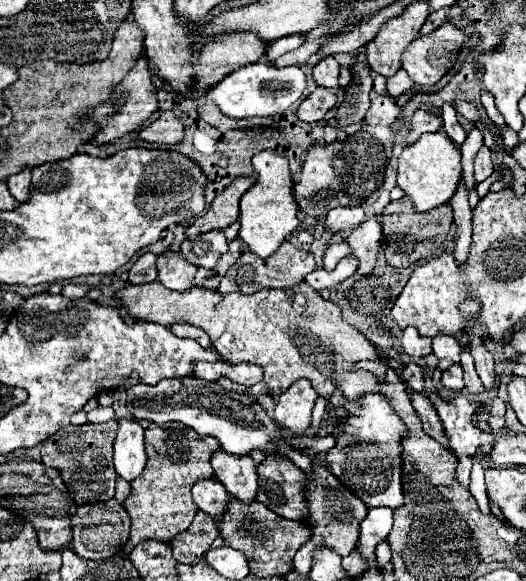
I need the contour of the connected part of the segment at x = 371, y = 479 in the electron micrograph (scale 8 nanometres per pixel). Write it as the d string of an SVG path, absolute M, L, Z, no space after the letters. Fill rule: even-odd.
M335 391L329 399L331 405L341 405L347 411L343 423L337 425L335 447L325 455L325 463L331 473L359 499L365 501L367 507L391 507L399 509L405 505L403 501L403 485L401 485L401 467L403 467L403 447L401 441L409 431L401 417L393 411L391 401L379 393L363 393L357 401L347 401L343 391Z

